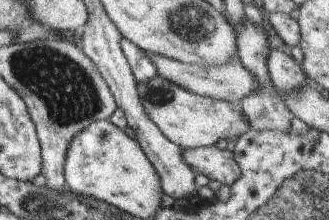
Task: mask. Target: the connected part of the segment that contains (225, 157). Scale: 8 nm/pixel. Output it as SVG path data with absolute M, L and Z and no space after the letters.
M201 146L182 151L182 156L185 163L187 163L195 173L202 173L207 179L218 181L221 185L225 184L230 187L236 179L239 179L239 166L235 163L232 152L226 149L220 150L216 146Z

